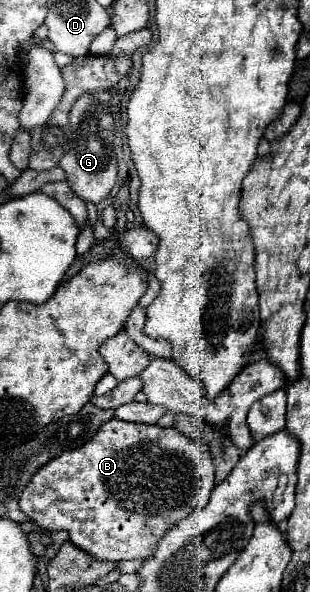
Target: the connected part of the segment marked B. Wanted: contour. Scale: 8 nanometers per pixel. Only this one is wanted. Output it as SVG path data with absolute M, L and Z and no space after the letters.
M110 419L86 445L66 451L42 465L22 491L18 505L44 529L66 531L78 549L98 561L144 559L154 551L154 545L166 529L208 503L212 487L214 465L206 445L190 441L174 427Z

